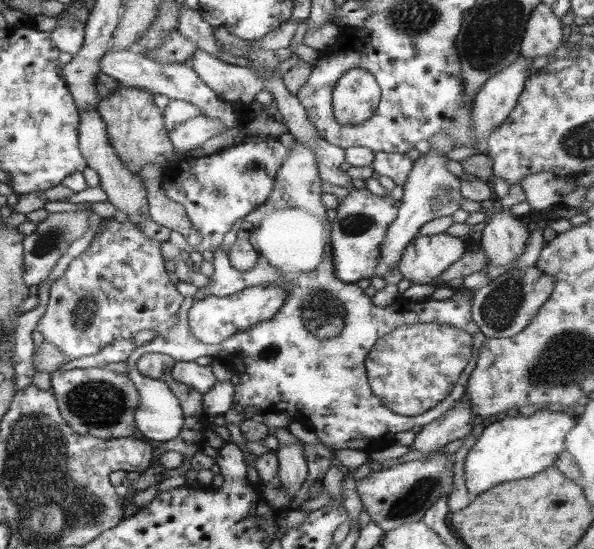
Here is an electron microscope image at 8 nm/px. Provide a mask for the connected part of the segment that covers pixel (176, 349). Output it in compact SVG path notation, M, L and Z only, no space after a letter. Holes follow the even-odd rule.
M295 138L292 148L289 149L289 155L285 158L281 169L276 173L274 188L271 191L271 195L267 197L267 201L261 207L253 209L253 212L246 215L241 221L237 220L233 224L231 231L225 235L220 249L213 252L212 264L215 272L209 277L209 284L199 288L195 297L185 297L179 312L177 312L177 324L165 336L153 338L145 345L137 346L133 349L133 353L126 359L128 369L126 374L133 381L134 387L138 392L138 407L134 414L134 423L136 429L143 437L159 442L169 442L170 445L172 440L182 433L186 420L180 407L180 401L174 397L167 385L159 379L145 377L137 370L137 361L144 353L165 353L165 355L173 357L175 361L195 362L203 355L220 359L223 365L226 365L229 370L237 373L241 378L241 382L234 389L232 409L235 409L239 414L243 414L243 417L249 407L261 409L261 415L285 412L293 420L311 428L325 447L333 448L333 451L341 449L361 451L363 449L361 447L363 439L365 439L365 445L367 445L367 441L375 443L375 439L377 439L377 445L379 445L379 443L383 443L385 431L387 431L387 435L391 439L393 433L409 431L415 425L428 425L442 417L445 413L448 413L459 403L461 397L465 395L471 372L476 365L479 350L481 350L483 341L486 338L479 326L473 321L471 315L473 293L463 288L455 291L453 296L446 300L435 300L429 297L420 303L416 303L413 308L408 307L402 299L398 299L385 307L374 305L372 297L365 293L365 284L345 283L335 274L333 249L331 249L332 226L327 219L327 207L321 201L321 194L325 192L321 185L322 182L315 153L313 153L309 145L305 145L305 143L301 143L299 139ZM243 226L250 228L249 241L255 247L255 251L259 253L257 265L253 269L249 269L249 271L235 269L231 265L229 253L227 253L229 246L236 240L239 229ZM259 284L277 284L283 286L288 293L287 297L285 297L285 303L281 305L281 309L278 309L272 318L249 326L243 331L237 332L231 339L227 339L217 345L207 345L197 340L197 337L193 335L188 319L189 308L195 302L209 296L225 297ZM431 322L451 325L451 327L463 329L463 331L467 331L469 335L473 336L474 351L471 354L471 359L469 359L469 363L465 366L451 394L445 400L440 401L434 409L414 417L396 415L389 410L389 407L383 405L379 397L372 393L366 374L365 359L367 359L367 354L371 351L371 347L376 345L377 339L387 335L387 333L392 333L396 327Z

